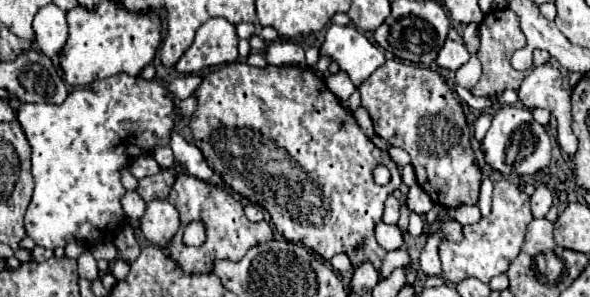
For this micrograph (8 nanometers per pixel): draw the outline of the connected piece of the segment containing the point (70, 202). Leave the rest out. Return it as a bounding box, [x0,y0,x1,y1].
[16,74,174,250]

